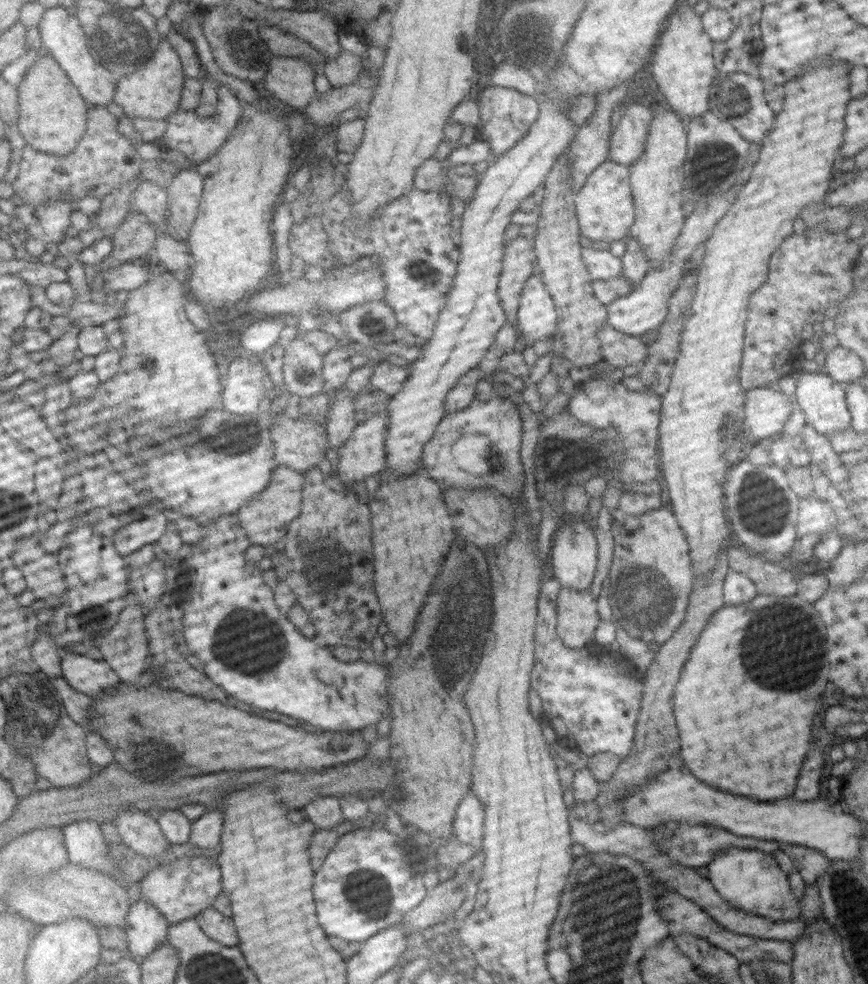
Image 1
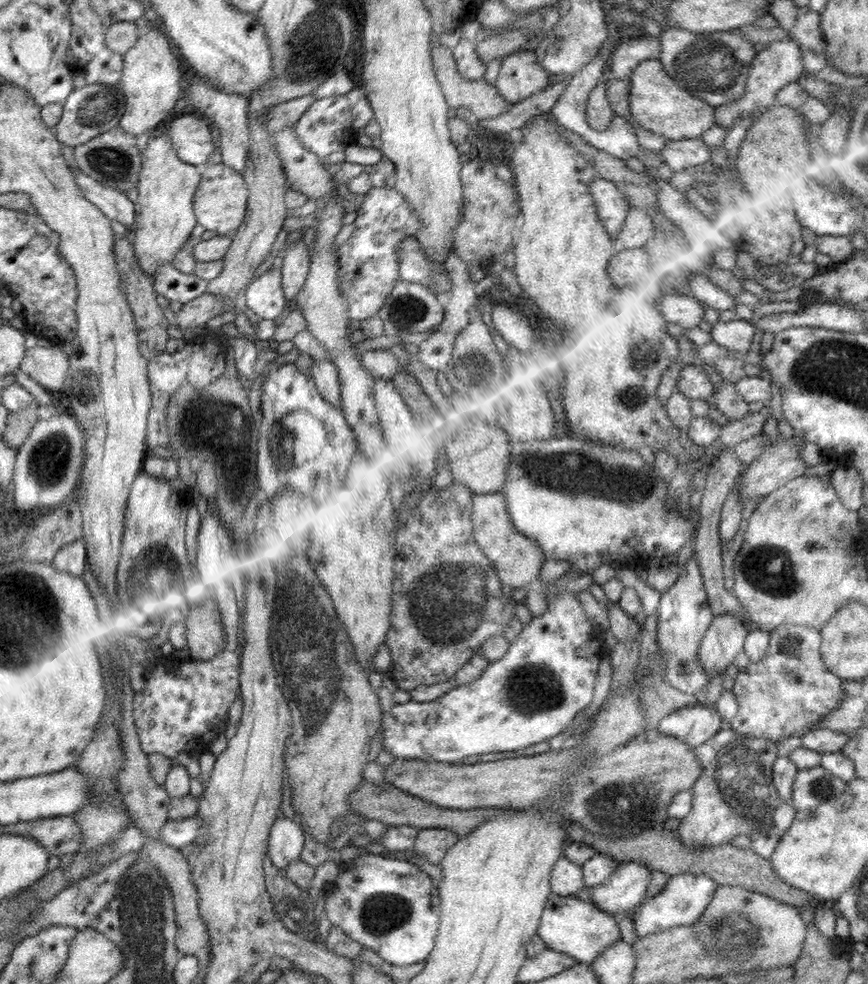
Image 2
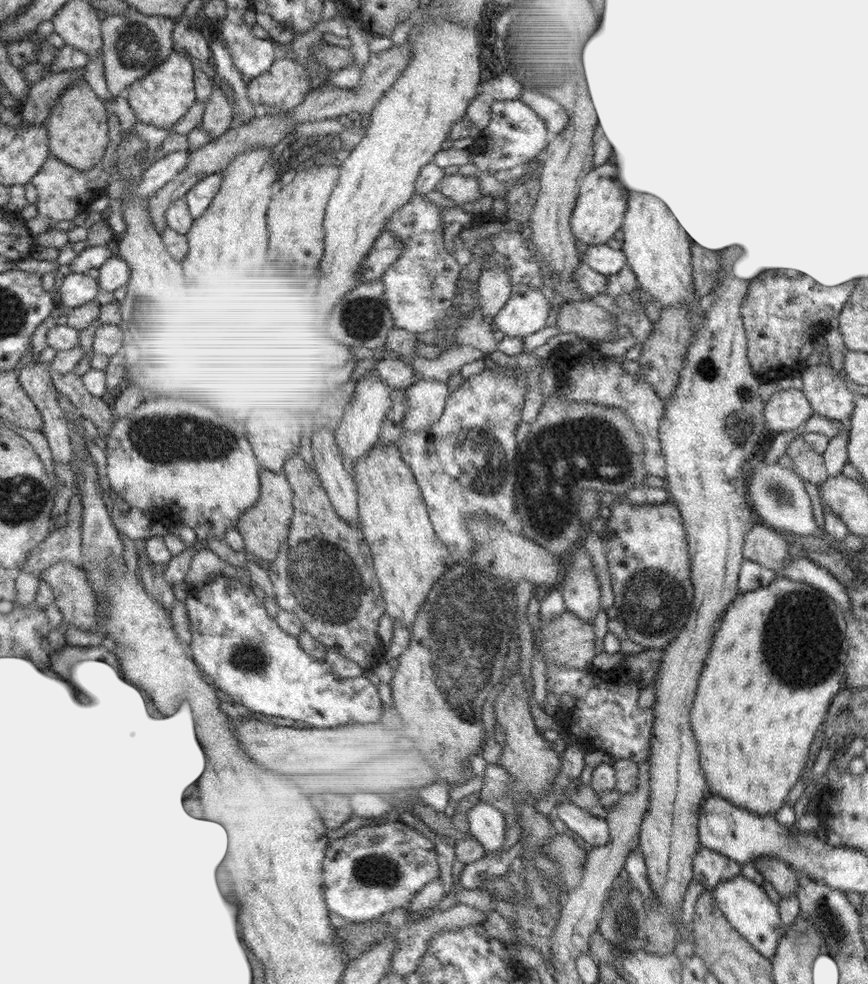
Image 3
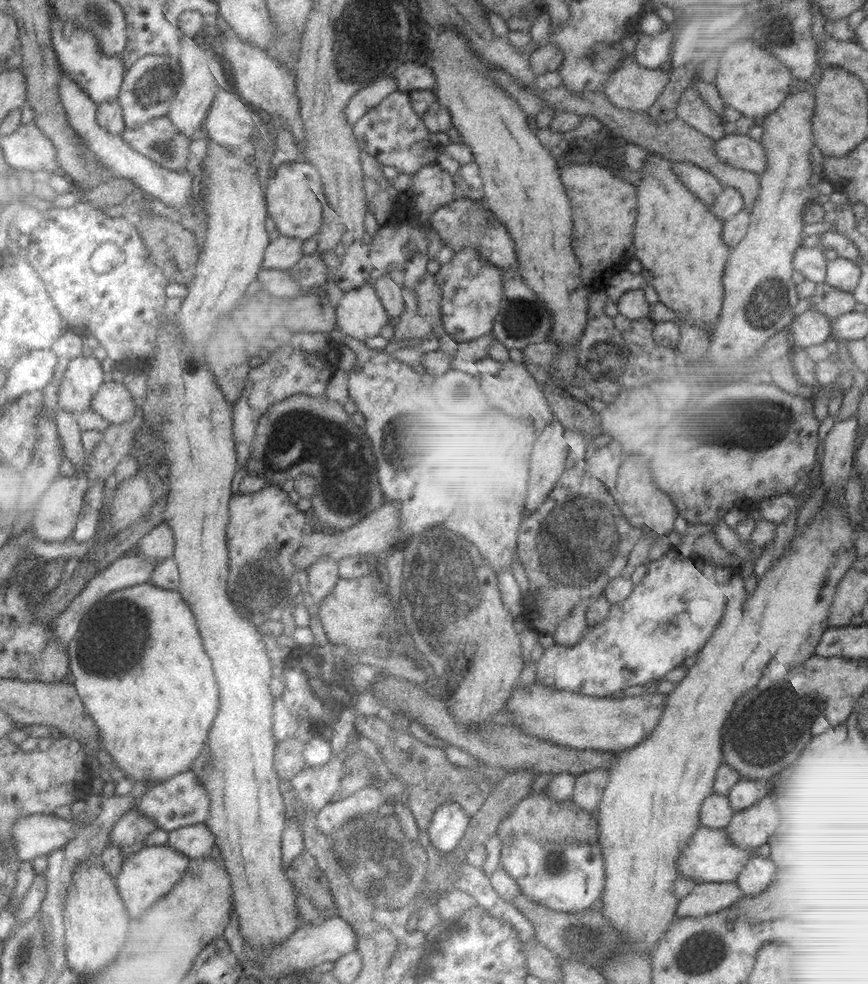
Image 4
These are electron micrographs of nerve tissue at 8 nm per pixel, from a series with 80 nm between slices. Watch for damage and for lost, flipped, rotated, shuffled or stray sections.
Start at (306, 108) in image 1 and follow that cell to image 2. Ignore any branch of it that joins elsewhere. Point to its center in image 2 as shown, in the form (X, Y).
(484, 101)

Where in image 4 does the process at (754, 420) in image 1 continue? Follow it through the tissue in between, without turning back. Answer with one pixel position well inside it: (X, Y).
(113, 402)

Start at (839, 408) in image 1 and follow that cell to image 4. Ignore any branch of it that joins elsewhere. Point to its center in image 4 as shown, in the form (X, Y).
(83, 378)

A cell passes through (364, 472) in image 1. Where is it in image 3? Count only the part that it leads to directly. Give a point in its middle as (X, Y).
(360, 427)

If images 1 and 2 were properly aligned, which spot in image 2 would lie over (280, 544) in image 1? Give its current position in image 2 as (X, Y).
(499, 583)

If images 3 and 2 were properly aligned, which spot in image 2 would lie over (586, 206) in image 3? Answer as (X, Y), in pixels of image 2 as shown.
(237, 202)

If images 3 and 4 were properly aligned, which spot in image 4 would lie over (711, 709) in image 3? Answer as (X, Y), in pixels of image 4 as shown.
(204, 694)

